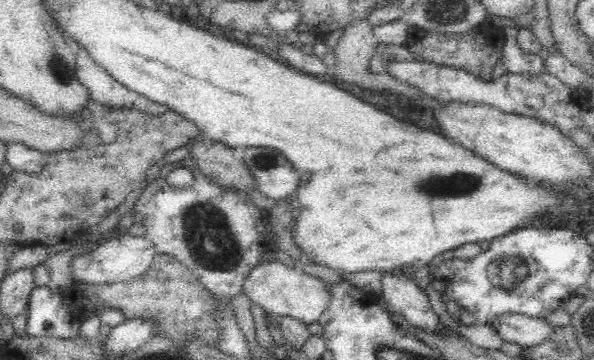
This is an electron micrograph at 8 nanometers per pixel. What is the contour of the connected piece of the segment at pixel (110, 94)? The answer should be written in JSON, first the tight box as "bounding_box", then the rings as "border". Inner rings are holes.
{"bounding_box":[72,40,170,116],"border":[[[74,40],[72,44],[76,46],[76,56],[78,56],[76,76],[78,76],[78,82],[82,82],[82,86],[90,94],[90,100],[108,108],[138,108],[140,112],[146,112],[152,116],[170,112],[168,106],[152,102],[146,96],[116,82],[116,78],[112,78],[110,72],[106,72],[102,66],[98,66],[98,62],[90,58],[86,46],[76,44]]]}

